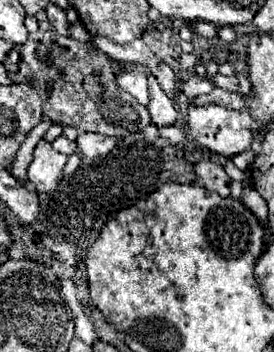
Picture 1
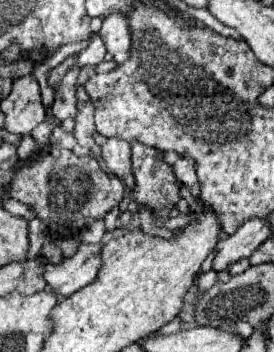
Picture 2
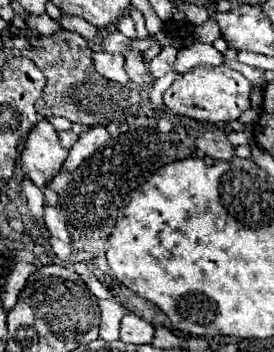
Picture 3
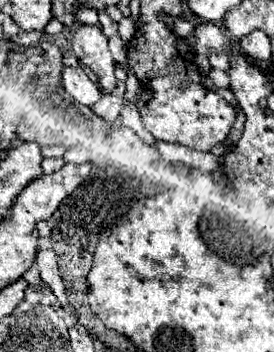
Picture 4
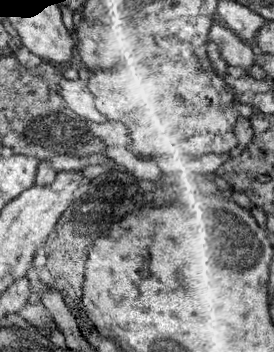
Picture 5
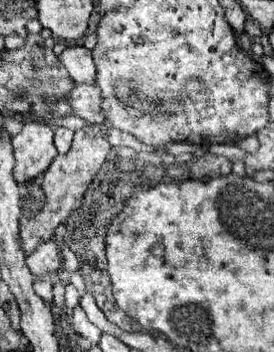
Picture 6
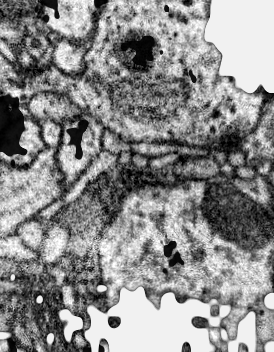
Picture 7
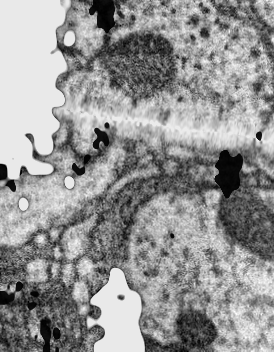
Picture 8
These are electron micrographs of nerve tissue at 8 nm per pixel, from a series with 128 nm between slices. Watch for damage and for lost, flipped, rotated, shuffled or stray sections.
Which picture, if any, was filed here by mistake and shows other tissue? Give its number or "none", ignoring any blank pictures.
2

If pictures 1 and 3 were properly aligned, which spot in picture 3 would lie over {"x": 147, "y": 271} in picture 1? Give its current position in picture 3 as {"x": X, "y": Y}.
{"x": 169, "y": 248}

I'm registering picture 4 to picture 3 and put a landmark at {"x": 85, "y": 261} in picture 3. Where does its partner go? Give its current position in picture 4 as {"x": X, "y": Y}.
{"x": 65, "y": 293}

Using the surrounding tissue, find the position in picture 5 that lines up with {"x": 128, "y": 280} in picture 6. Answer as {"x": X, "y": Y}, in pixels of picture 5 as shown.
{"x": 108, "y": 307}

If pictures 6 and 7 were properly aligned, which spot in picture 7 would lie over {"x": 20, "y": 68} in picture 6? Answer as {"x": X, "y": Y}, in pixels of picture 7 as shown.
{"x": 14, "y": 62}

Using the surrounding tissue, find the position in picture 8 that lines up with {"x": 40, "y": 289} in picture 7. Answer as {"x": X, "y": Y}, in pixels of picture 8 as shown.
{"x": 51, "y": 302}

